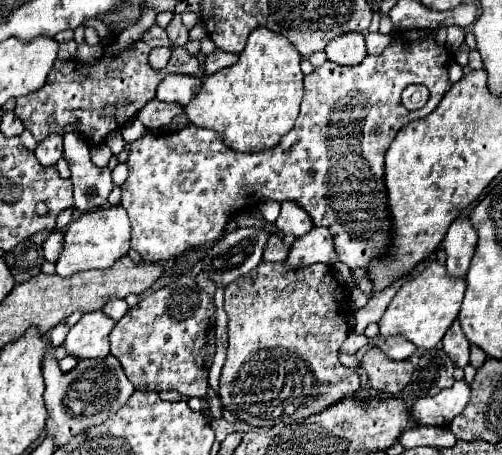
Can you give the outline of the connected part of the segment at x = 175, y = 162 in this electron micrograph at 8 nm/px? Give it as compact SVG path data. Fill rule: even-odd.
M413 28L413 30L401 30L401 32L393 32L393 38L391 38L391 44L385 48L385 52L381 52L379 56L367 56L361 64L357 66L339 66L339 64L333 64L333 62L325 62L323 66L319 68L313 68L311 74L305 76L303 84L305 84L305 94L303 94L303 100L301 100L301 112L299 112L299 118L295 120L295 126L279 140L279 144L271 150L263 150L263 152L253 152L253 154L241 154L241 152L235 152L231 148L227 148L225 144L221 144L221 138L211 132L211 130L205 130L205 128L199 128L195 124L187 124L185 128L169 134L169 136L159 136L155 132L145 132L139 140L135 140L133 144L129 144L129 158L127 158L127 168L129 168L129 176L125 180L125 184L121 186L121 192L123 192L123 198L121 198L121 206L127 210L129 214L129 220L131 220L131 248L135 248L143 260L169 260L169 258L175 258L179 254L183 254L185 250L189 248L201 248L205 244L213 244L221 234L223 234L223 228L227 224L227 216L231 216L235 210L243 208L245 204L251 204L251 202L261 202L261 200L267 200L267 198L273 198L277 202L283 202L283 200L295 200L301 208L305 208L309 212L309 216L313 218L313 224L315 226L327 226L331 230L331 236L333 236L333 242L335 242L335 250L337 250L337 258L339 262L347 264L349 268L369 268L369 262L375 254L383 254L389 246L389 228L391 228L391 220L389 220L389 214L387 214L387 192L385 192L385 182L383 182L383 160L385 160L385 152L389 148L389 144L393 142L395 134L407 126L411 120L419 120L419 118L425 118L427 114L431 114L437 104L441 102L441 98L445 96L445 92L451 88L451 82L449 82L449 64L451 64L453 56L451 56L451 50L447 46L439 46L435 42L435 30L419 30L419 28ZM409 84L423 84L429 88L429 102L425 104L425 108L421 110L407 110L403 104L401 104L401 92L409 86Z

